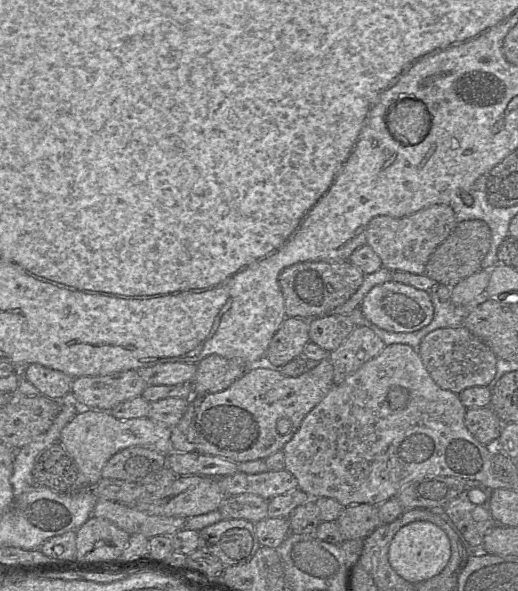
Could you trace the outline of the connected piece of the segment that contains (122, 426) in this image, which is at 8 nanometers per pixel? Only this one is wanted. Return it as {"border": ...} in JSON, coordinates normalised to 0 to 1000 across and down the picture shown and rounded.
{"border":[[[156,690],[151,701],[120,726],[114,750],[149,783],[162,816],[174,827],[197,809],[197,795],[207,780],[230,763],[255,755],[295,758],[319,772],[330,756],[330,726],[288,706],[228,709],[210,695]]]}

